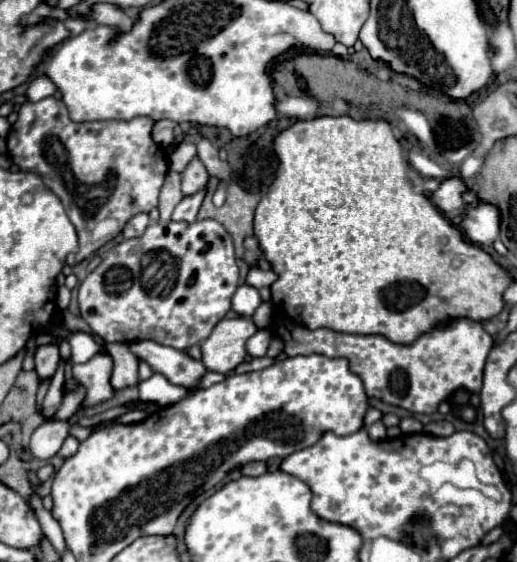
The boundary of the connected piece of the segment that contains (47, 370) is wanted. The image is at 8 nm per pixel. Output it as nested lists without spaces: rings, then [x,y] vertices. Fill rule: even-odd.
[[[45,345],[45,347],[37,347],[35,351],[35,371],[39,375],[41,381],[53,379],[57,367],[59,367],[59,347],[55,345]]]

